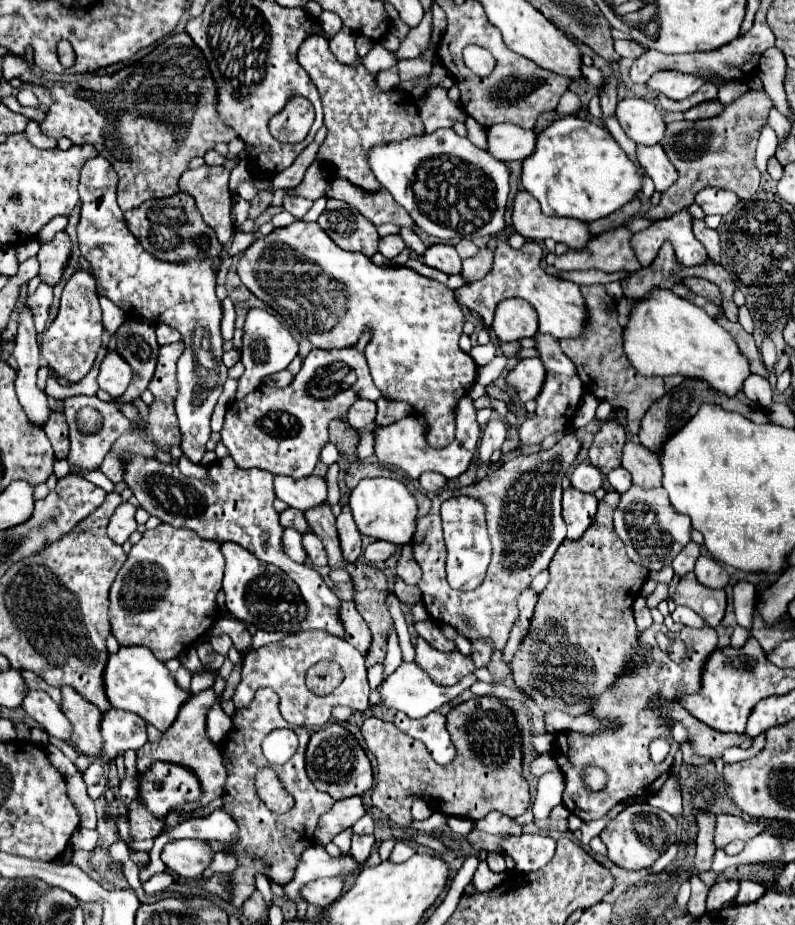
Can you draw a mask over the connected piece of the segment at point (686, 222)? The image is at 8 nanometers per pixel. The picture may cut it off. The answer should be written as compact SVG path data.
M679 211L671 219L661 219L633 235L633 249L639 263L649 267L665 241L673 245L675 259L683 267L703 265L707 261L705 247L691 233L691 215L687 211Z

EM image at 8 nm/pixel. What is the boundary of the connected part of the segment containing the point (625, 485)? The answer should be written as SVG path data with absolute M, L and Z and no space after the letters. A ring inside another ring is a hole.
M622 466L617 467L617 469L613 469L609 475L607 475L607 480L611 483L611 487L615 489L615 491L627 491L629 487L631 487L631 475L629 475L629 471L627 469L623 469Z

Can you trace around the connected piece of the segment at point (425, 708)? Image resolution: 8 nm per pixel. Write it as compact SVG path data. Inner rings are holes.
M401 663L401 667L383 683L379 685L379 693L381 693L381 703L387 707L393 707L397 711L407 713L409 717L425 717L431 711L437 711L439 707L443 707L445 703L453 701L457 695L461 695L463 691L467 691L473 683L475 683L475 675L467 675L465 679L461 679L457 685L453 687L439 687L435 685L425 671L421 671L415 663Z

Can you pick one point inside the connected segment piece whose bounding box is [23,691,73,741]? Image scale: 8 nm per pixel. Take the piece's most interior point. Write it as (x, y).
(38, 705)

